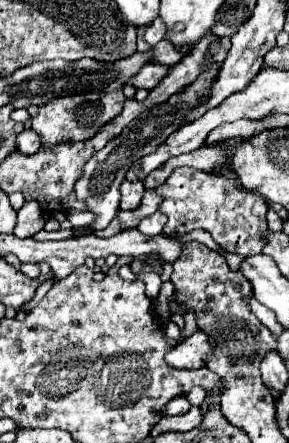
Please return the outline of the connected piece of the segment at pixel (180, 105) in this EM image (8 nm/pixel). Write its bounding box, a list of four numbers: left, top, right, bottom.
[74,38,230,236]

